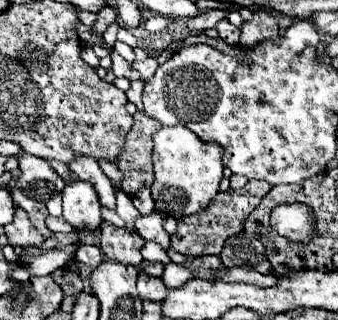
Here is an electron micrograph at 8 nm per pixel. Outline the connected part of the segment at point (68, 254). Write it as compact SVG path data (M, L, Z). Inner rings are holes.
M66 245L66 247L56 247L46 251L46 255L38 255L38 259L26 259L26 267L30 269L32 275L50 275L52 271L66 267L66 263L74 261L76 249L80 245Z

